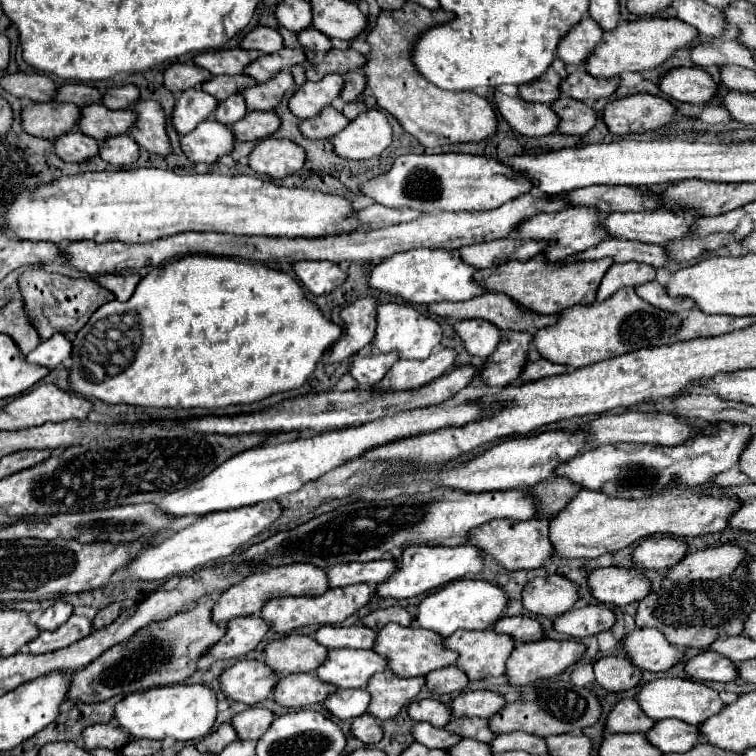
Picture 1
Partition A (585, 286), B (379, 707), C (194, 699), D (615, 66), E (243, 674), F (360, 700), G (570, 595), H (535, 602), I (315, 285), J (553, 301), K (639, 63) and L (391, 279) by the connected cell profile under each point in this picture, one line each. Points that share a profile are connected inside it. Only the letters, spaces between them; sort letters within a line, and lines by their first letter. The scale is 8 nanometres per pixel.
A J
B
C
D K
E
F
G H
I
L

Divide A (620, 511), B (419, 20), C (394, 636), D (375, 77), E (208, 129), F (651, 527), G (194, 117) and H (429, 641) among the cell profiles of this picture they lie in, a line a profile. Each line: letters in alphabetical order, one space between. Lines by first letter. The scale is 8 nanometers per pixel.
A F
B D
C H
E
G

